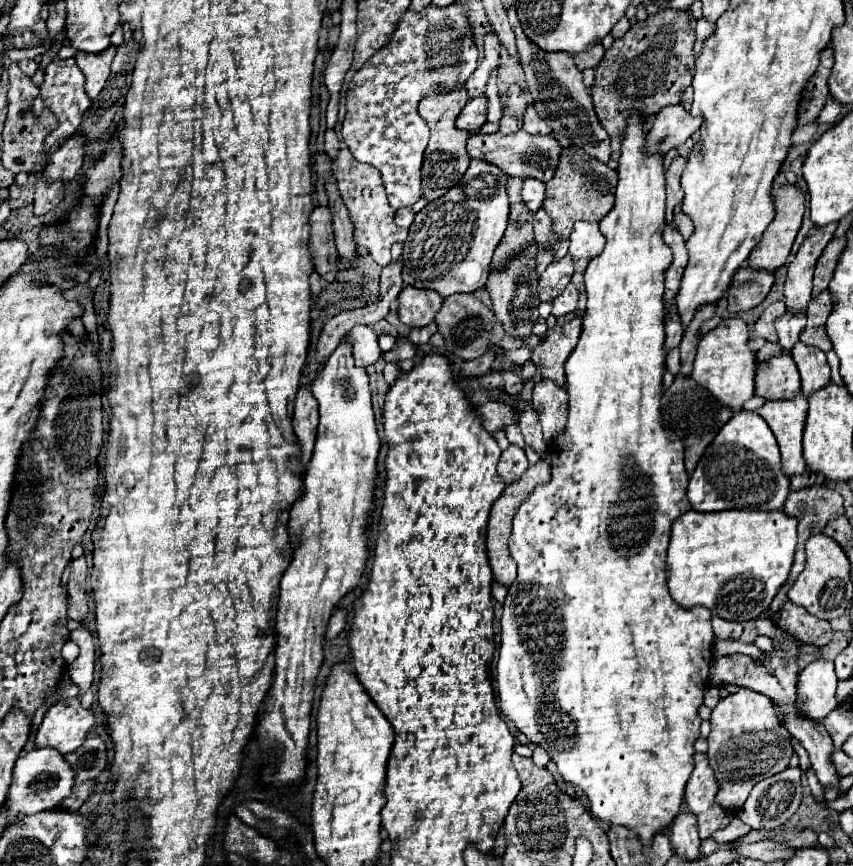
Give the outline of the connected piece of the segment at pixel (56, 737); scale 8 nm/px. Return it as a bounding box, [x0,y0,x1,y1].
[36,698,96,754]

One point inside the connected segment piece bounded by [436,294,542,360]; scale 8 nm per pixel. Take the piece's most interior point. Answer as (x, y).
(468, 325)

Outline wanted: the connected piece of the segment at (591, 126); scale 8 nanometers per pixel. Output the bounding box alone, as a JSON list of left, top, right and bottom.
[508,8,612,162]

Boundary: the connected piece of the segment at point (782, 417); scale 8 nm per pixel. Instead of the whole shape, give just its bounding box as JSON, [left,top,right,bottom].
[758,396,808,476]

